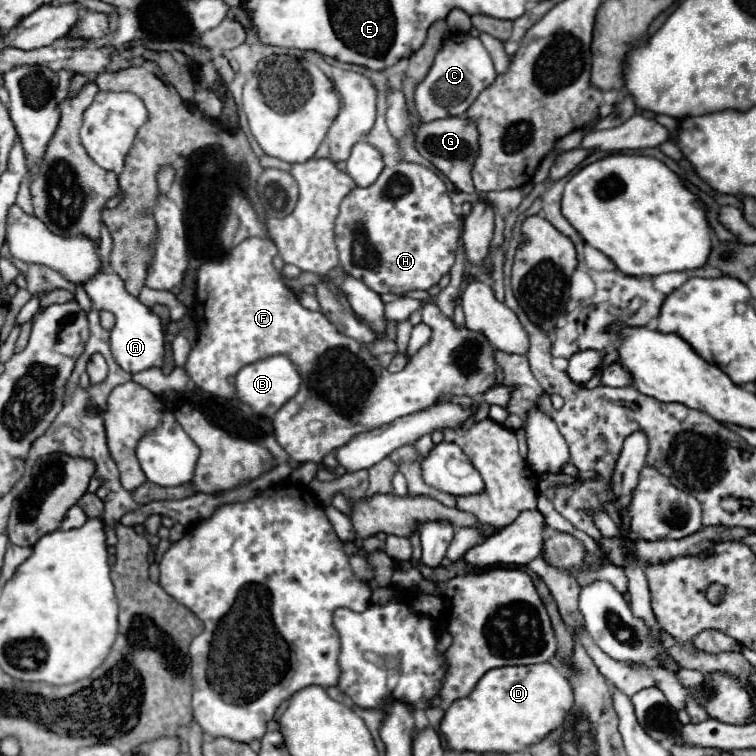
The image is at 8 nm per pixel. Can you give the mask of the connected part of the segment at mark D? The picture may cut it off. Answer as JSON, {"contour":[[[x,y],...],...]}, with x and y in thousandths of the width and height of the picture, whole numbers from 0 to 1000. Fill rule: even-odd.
{"contour":[[[728,876],[704,881],[667,881],[646,886],[624,918],[603,926],[590,939],[582,966],[593,976],[593,987],[601,995],[622,992],[632,997],[677,997],[717,981],[730,966],[738,966],[757,934],[757,905]]]}

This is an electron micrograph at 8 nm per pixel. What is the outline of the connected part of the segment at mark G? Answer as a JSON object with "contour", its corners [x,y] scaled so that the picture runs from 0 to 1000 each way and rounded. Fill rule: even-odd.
{"contour":[[[608,153],[571,159],[571,161],[556,164],[548,180],[550,180],[550,198],[556,201],[558,209],[571,214],[606,251],[619,254],[619,257],[627,254],[622,225],[624,225],[624,212],[630,206],[632,180],[630,180],[630,164],[624,164],[624,159],[608,156]]]}

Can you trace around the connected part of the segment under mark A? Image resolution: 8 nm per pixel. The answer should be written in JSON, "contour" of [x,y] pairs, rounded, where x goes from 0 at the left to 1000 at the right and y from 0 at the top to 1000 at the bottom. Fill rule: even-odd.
{"contour":[[[148,360],[124,365],[111,376],[111,381],[130,410],[146,410],[153,418],[153,429],[146,437],[146,463],[153,481],[172,495],[183,495],[204,484],[212,487],[217,476],[217,439],[212,434],[209,415],[201,407],[190,405],[183,394],[169,392],[161,370]],[[198,421],[201,421],[201,429],[198,429]]]}

